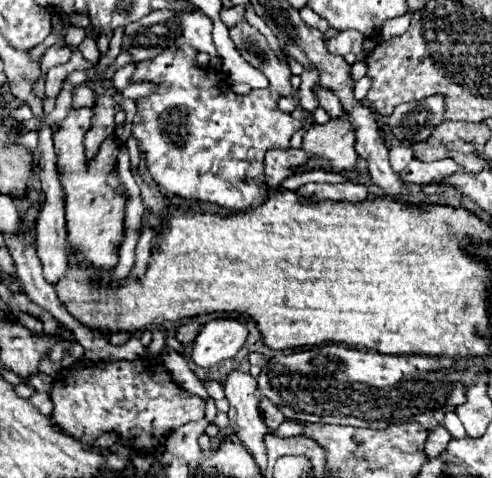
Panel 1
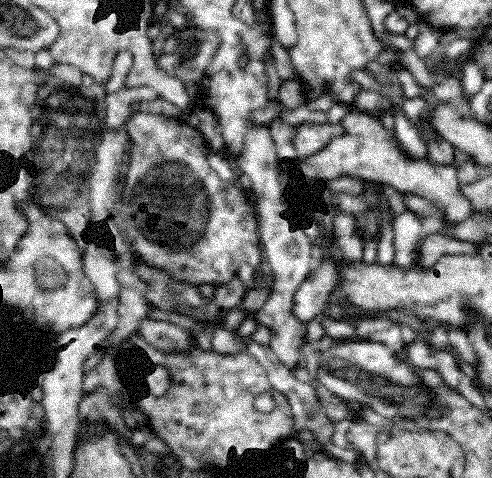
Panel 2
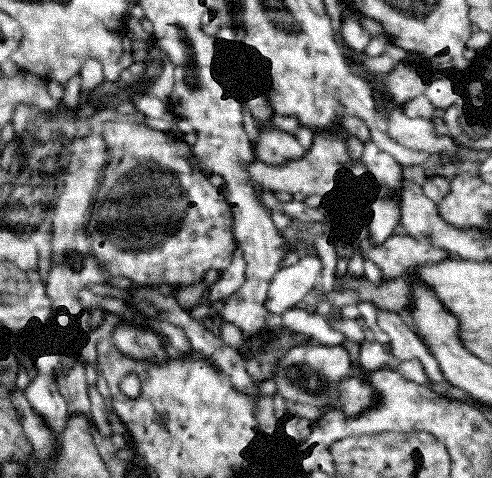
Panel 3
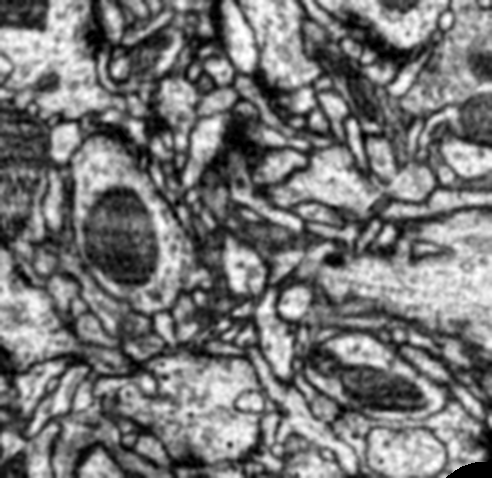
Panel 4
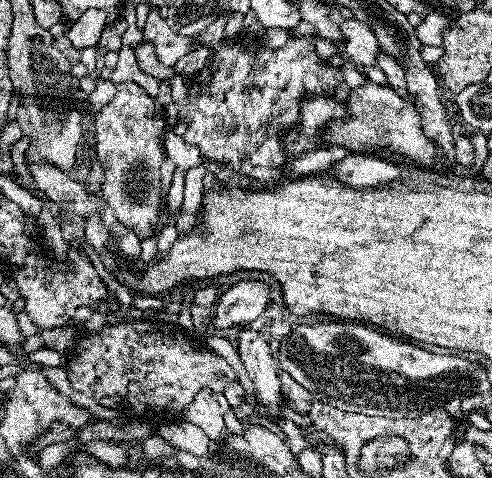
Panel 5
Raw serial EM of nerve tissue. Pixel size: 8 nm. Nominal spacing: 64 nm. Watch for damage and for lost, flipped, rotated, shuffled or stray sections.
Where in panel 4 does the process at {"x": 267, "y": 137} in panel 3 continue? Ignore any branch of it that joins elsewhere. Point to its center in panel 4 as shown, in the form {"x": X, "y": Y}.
{"x": 278, "y": 163}

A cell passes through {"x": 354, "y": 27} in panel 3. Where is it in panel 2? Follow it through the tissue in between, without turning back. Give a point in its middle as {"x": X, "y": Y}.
{"x": 396, "y": 24}

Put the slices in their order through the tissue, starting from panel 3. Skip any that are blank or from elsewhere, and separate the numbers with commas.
3, 2, 4, 5, 1

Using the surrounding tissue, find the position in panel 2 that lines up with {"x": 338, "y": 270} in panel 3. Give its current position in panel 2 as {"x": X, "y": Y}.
{"x": 364, "y": 266}

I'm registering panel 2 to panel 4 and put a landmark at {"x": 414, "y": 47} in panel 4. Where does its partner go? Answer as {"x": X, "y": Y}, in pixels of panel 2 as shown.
{"x": 464, "y": 23}

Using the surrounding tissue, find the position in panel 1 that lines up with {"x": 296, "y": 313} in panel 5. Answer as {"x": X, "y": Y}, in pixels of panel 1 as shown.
{"x": 277, "y": 343}

